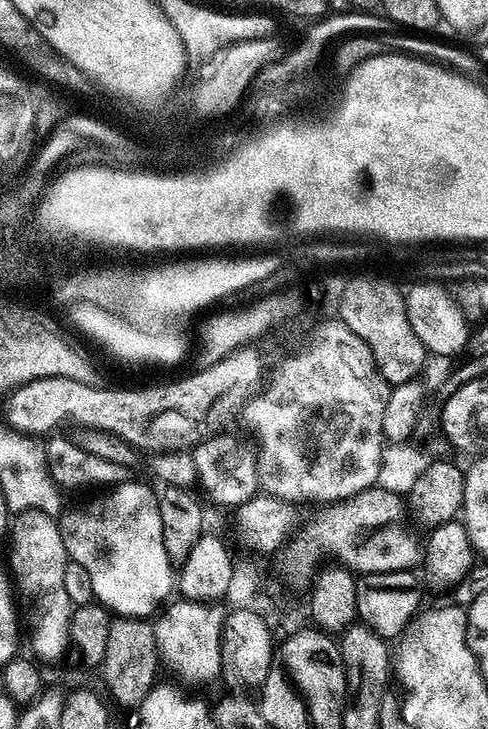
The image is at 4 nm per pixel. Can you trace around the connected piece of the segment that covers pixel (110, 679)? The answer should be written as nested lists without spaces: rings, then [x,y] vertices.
[[[116,618],[108,625],[108,641],[104,651],[104,684],[108,692],[124,708],[139,709],[152,685],[157,683],[156,667],[162,664],[156,647],[156,630],[144,618]]]

